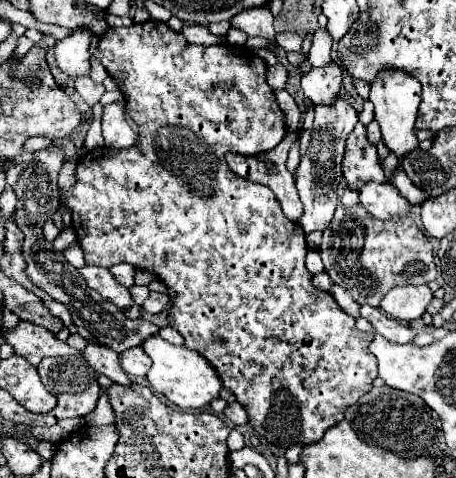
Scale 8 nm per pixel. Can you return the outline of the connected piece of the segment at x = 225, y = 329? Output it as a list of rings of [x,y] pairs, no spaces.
[[[146,21],[138,23],[126,29],[110,27],[106,33],[102,33],[98,41],[98,61],[104,65],[104,69],[114,77],[116,85],[126,97],[126,113],[128,117],[138,125],[138,141],[136,145],[128,149],[120,149],[114,153],[114,149],[104,151],[88,151],[80,161],[76,169],[76,185],[72,191],[64,195],[66,207],[72,211],[72,227],[78,235],[80,247],[86,257],[86,265],[100,265],[100,267],[112,267],[116,263],[130,263],[136,269],[148,271],[156,275],[166,287],[170,287],[176,293],[176,299],[170,307],[168,321],[170,325],[186,339],[186,347],[198,351],[218,373],[222,385],[234,393],[236,401],[246,409],[248,421],[254,427],[256,435],[264,437],[266,441],[278,445],[278,447],[292,447],[292,445],[312,445],[314,441],[320,441],[332,425],[342,421],[344,411],[354,405],[364,393],[372,389],[372,381],[378,377],[376,373],[376,361],[370,353],[370,341],[374,335],[362,333],[356,329],[354,319],[346,315],[336,299],[322,289],[316,289],[312,285],[312,275],[308,273],[304,265],[304,257],[308,253],[306,247],[306,235],[300,225],[286,219],[274,193],[264,185],[240,185],[238,175],[234,175],[224,161],[224,153],[234,151],[242,155],[256,155],[268,149],[274,149],[284,133],[284,115],[280,107],[276,105],[274,93],[266,83],[266,63],[256,57],[254,53],[246,51],[240,53],[232,45],[190,45],[186,39],[180,37],[180,33],[172,31],[166,23],[160,21]]]

